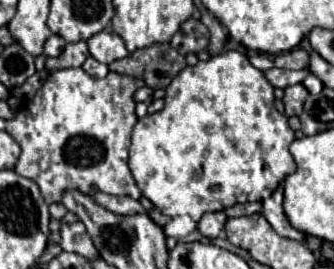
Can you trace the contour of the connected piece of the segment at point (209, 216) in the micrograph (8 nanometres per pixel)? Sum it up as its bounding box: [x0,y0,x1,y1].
[198,211,228,239]

